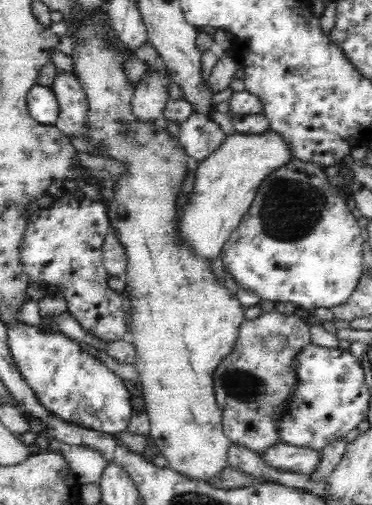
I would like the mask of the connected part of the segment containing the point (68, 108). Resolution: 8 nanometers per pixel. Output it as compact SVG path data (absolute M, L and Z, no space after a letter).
M57 72L52 90L59 104L59 115L54 127L70 139L85 139L85 117L88 116L88 99L80 81L72 73Z

